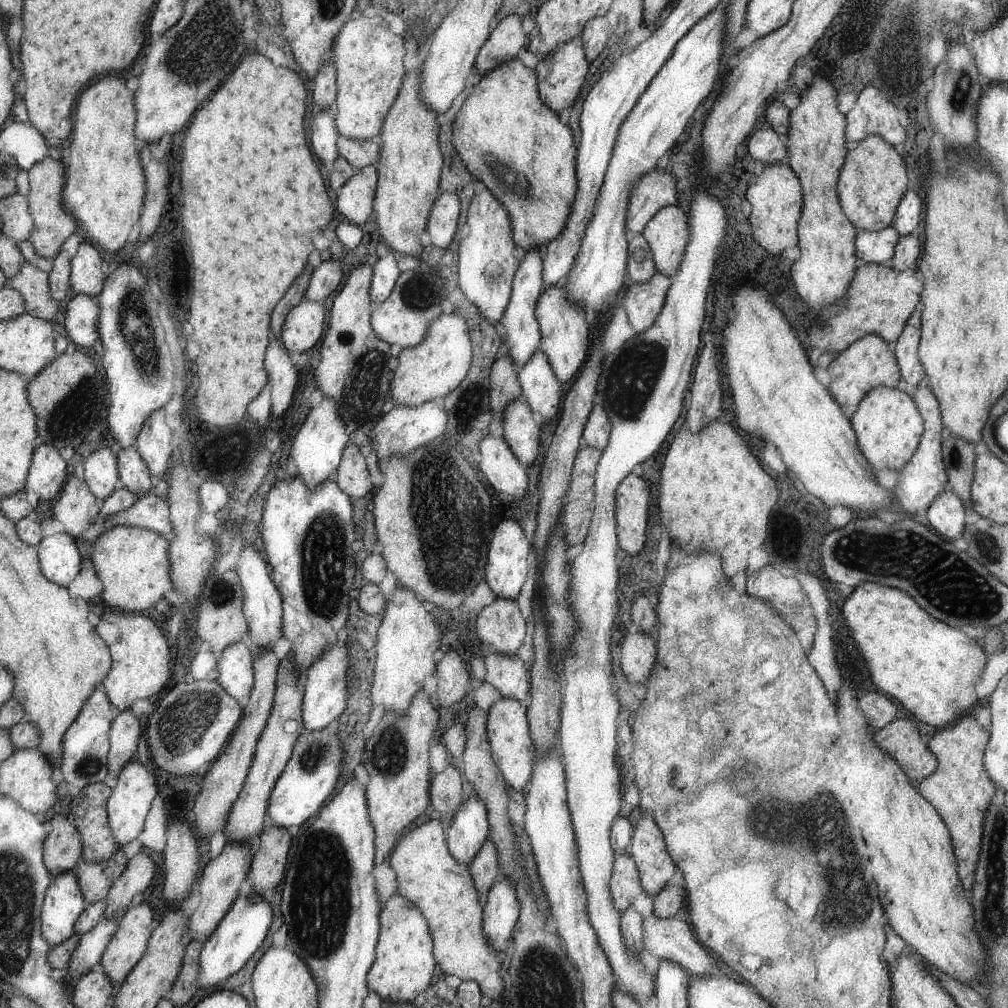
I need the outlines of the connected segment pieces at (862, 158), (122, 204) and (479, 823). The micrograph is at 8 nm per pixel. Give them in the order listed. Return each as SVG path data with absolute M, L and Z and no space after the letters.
M869 135L850 149L839 172L837 193L842 212L859 231L879 231L892 226L905 192L908 192L906 166L891 143L881 136Z
M106 76L82 92L74 112L72 138L63 147L66 184L62 202L99 250L104 248L116 256L132 226L140 221L146 196L146 172L134 134L136 102L126 86L128 76L122 78Z
M468 798L458 806L452 824L446 829L448 845L458 862L470 866L488 840L488 821L486 805L478 798Z

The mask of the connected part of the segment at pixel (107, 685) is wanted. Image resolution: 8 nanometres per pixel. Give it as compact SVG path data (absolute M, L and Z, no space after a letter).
M105 612L97 625L97 633L105 639L112 651L113 666L104 681L102 688L109 700L118 710L130 708L136 700L160 694L172 676L172 656L166 636L158 626L140 613L112 614Z

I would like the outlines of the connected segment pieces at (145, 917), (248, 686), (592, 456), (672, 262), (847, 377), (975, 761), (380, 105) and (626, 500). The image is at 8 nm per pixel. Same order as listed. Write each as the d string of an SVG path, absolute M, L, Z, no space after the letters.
M147 904L128 909L120 919L114 937L100 959L105 973L114 982L121 985L145 956L152 920L154 912Z
M243 642L230 644L224 649L219 658L217 681L233 695L238 702L246 700L253 692L252 684L256 675L252 670L252 654Z
M584 446L574 459L569 480L568 502L561 512L566 544L580 544L589 536L593 524L594 508L597 505L597 494L594 490L598 462L603 451L592 446Z
M676 205L665 206L642 231L648 241L655 269L660 274L676 276L690 242L686 214Z
M869 334L854 342L844 352L838 353L838 356L830 362L827 371L830 374L830 385L828 386L834 395L834 400L839 406L856 408L866 394L877 386L898 388L901 370L898 370L890 344L886 344L885 339L877 334Z
M962 716L949 728L930 738L930 750L933 750L938 759L937 770L918 783L918 790L940 812L945 825L949 827L958 876L968 893L974 884L975 870L982 850L984 816L990 800L996 794L996 786L984 768L984 753L989 740L988 729L978 724L974 716Z
M362 15L359 18L346 22L341 28L341 32L334 38L332 53L336 67L338 96L334 107L337 109L335 122L340 135L350 139L372 140L380 135L382 125L385 124L386 117L389 116L392 102L396 101L398 90L402 86L402 76L404 76L404 40L388 30L388 24L382 20L380 15L372 18Z
M630 473L617 488L618 538L624 552L638 554L646 542L650 490L640 476Z

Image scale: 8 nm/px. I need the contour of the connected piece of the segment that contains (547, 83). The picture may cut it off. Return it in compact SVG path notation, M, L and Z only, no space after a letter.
M574 38L558 46L558 50L548 54L544 60L539 60L535 67L541 99L550 110L556 110L558 114L562 114L564 106L568 102L574 102L576 96L580 94L580 86L584 84L584 78L588 74L588 62L584 56L584 49L582 39Z

